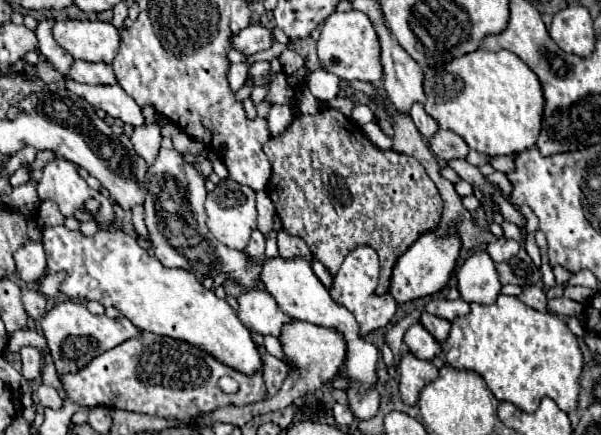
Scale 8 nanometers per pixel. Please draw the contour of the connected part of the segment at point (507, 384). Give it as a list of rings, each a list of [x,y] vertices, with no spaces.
[[[499,294],[493,304],[471,304],[471,314],[463,318],[455,318],[451,322],[451,334],[443,344],[441,358],[453,368],[465,368],[477,372],[495,394],[499,402],[511,402],[523,412],[535,412],[543,396],[549,396],[557,402],[563,412],[577,410],[579,404],[579,382],[581,372],[585,368],[583,352],[579,348],[577,336],[565,326],[565,322],[549,312],[539,312],[523,302],[517,296],[503,296]]]

